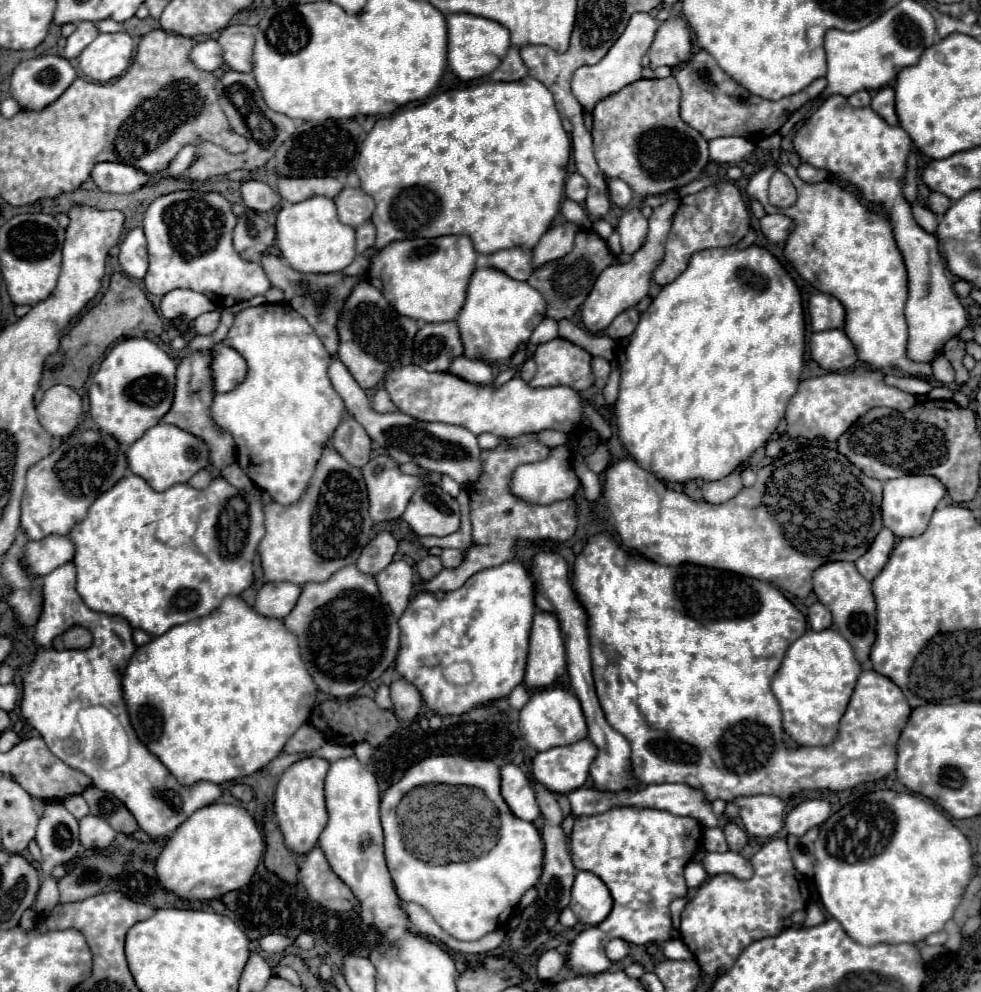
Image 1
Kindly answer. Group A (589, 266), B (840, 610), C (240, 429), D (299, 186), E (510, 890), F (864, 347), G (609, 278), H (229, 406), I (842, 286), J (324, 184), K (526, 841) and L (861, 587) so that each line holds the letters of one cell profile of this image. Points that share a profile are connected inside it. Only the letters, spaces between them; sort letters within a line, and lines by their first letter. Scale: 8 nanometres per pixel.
A
B L
C H
D J
E K
F I
G

